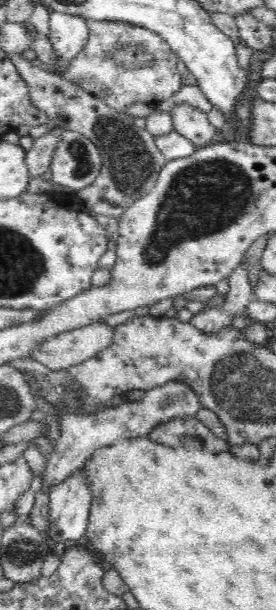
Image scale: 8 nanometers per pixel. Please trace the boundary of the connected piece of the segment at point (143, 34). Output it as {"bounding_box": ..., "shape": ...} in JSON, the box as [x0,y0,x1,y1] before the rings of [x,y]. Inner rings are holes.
{"bounding_box":[60,21,180,114],"shape":[[[91,21],[88,25],[87,44],[60,74],[66,82],[122,114],[136,104],[157,106],[180,90],[180,58],[161,34],[122,21]]]}

